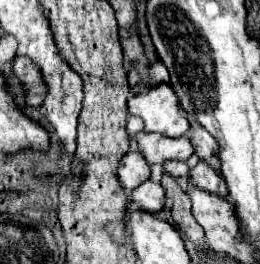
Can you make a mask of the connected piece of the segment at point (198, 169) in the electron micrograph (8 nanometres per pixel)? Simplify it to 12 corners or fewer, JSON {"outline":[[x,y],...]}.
{"outline":[[203,160],[191,180],[211,194],[227,196],[223,176]]}

